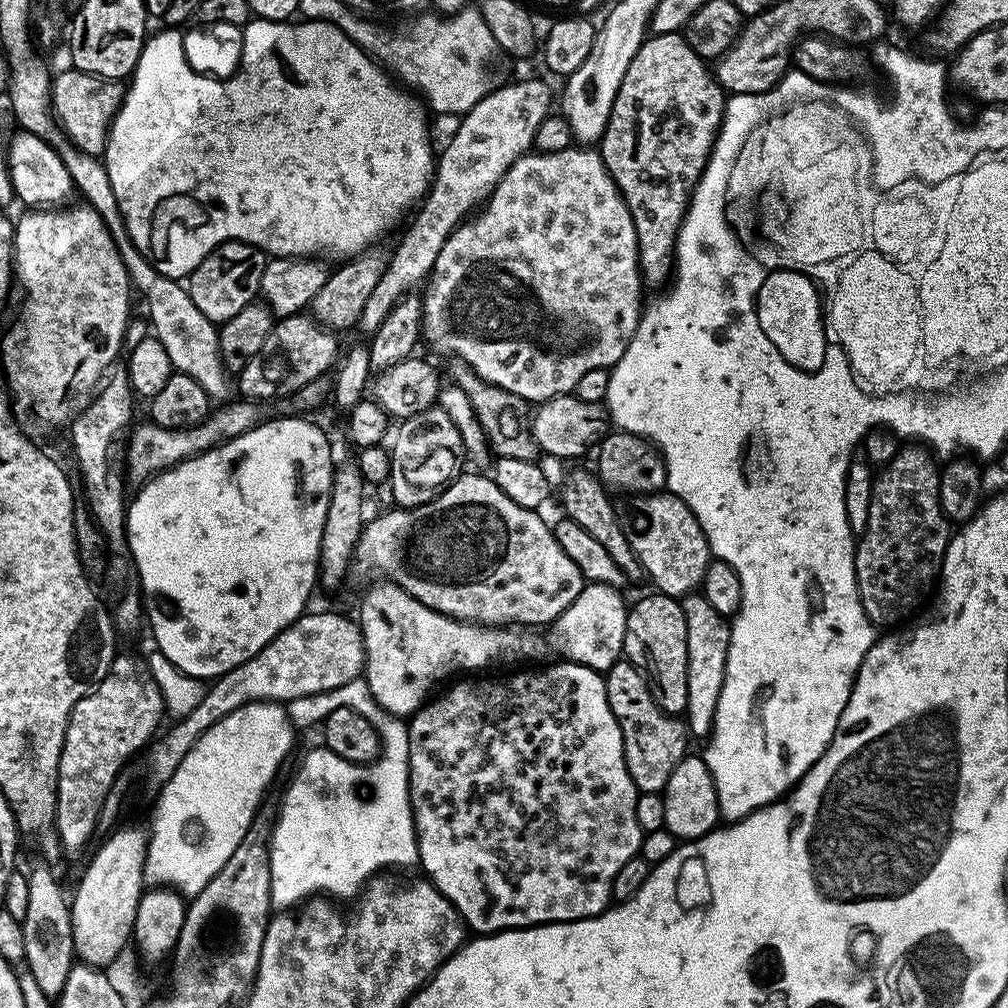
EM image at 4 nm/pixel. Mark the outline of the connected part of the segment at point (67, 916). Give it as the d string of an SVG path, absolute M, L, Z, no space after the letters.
M36 866L27 873L29 905L26 918L21 920L25 942L25 969L34 976L42 992L51 1000L57 999L76 962L73 946L71 909L53 872L46 866Z

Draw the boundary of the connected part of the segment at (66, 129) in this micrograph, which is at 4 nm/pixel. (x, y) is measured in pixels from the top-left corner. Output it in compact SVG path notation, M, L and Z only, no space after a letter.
M71 66L65 68L65 72L57 71L52 78L52 115L73 148L97 158L103 157L112 119L124 100L125 85L119 80L107 80Z

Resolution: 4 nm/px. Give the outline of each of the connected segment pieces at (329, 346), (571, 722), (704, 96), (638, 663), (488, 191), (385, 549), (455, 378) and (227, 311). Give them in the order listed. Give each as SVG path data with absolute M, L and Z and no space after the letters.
M297 314L277 319L272 325L262 350L246 362L238 374L238 392L241 397L253 402L265 402L275 396L291 397L302 386L321 379L328 367L335 365L337 333L326 329L311 315Z
M559 663L549 668L540 668L537 672L516 672L513 676L500 676L497 680L491 680L488 674L479 678L457 679L439 694L433 695L407 721L410 742L408 793L412 803L412 817L416 823L416 845L420 851L418 864L424 867L423 875L456 907L465 925L471 931L473 928L476 934L510 932L514 928L564 924L567 920L599 916L612 900L614 874L618 874L618 870L622 870L622 866L639 853L640 843L644 841L645 832L638 826L638 818L634 815L638 789L628 773L622 730L610 710L603 675L590 666Z
M680 32L649 35L638 54L634 54L622 86L618 86L608 125L598 141L598 151L634 220L640 274L645 285L667 285L673 275L676 235L684 213L689 210L692 192L712 157L712 147L724 121L725 103L726 93L716 81L713 69L685 42Z
M651 594L628 609L623 655L639 670L654 702L669 716L686 713L686 618L683 603L674 596Z
M520 80L517 84L493 87L469 112L459 117L456 133L449 138L444 153L441 156L439 153L436 160L432 187L415 209L412 225L405 230L396 249L391 249L386 270L382 278L378 278L378 286L374 286L362 310L359 331L365 334L376 332L395 304L427 281L449 234L487 201L506 170L510 170L512 163L535 145L536 135L550 114L551 108L548 107L551 104L552 92L542 81Z
M461 474L423 508L389 509L385 516L371 517L363 525L356 544L354 572L360 576L377 572L377 577L387 577L415 600L444 616L489 626L548 626L578 598L586 583L566 550L558 546L555 531L540 517L541 513L506 498L491 475Z
M452 358L447 364L448 372L452 375L451 383L457 384L466 393L466 398L470 398L470 406L474 406L474 414L486 434L489 449L499 458L536 460L538 449L530 427L529 401L486 382L466 362Z
M241 240L220 244L186 277L186 287L190 298L194 298L194 306L198 306L198 310L202 310L202 314L206 314L213 324L219 326L226 323L238 314L238 310L260 296L265 263L266 253L253 244L243 244Z

